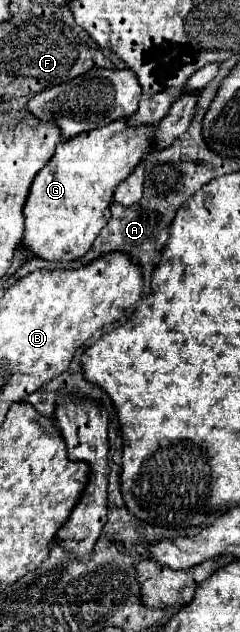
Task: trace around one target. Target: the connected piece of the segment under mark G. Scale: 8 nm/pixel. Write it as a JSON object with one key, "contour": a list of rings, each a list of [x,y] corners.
{"contour":[[[118,120],[58,144],[56,154],[30,186],[24,204],[26,228],[20,246],[42,260],[70,262],[82,258],[110,220],[114,188],[152,150],[154,130],[156,126],[134,128],[126,120]]]}

